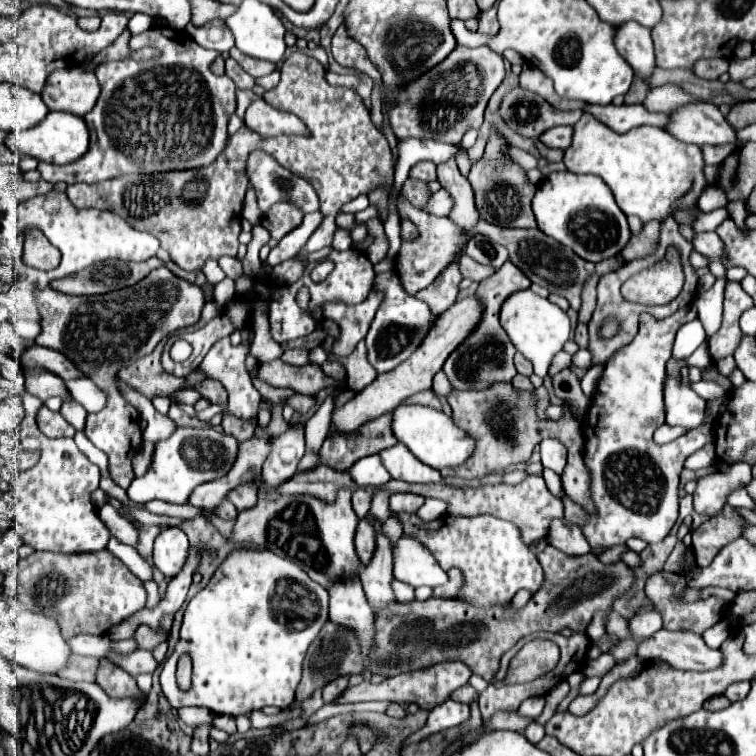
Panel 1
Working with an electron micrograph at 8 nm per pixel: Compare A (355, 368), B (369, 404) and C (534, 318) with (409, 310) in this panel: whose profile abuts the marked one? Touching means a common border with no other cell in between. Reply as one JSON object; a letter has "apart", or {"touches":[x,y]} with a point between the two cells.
{"A":{"touches":[368,360]},"B":{"touches":[413,352]},"C":"apart"}

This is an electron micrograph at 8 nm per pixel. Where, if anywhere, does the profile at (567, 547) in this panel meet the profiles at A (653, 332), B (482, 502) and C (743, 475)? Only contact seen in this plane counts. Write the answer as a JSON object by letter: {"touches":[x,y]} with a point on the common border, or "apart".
{"A":{"touches":[580,530]},"B":{"touches":[551,524]},"C":"apart"}

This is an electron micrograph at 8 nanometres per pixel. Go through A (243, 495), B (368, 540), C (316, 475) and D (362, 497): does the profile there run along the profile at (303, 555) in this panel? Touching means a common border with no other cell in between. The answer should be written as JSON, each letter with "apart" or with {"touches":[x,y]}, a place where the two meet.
{"A":{"touches":[251,506]},"B":{"touches":[354,545]},"C":{"touches":[317,496]},"D":{"touches":[352,507]}}

